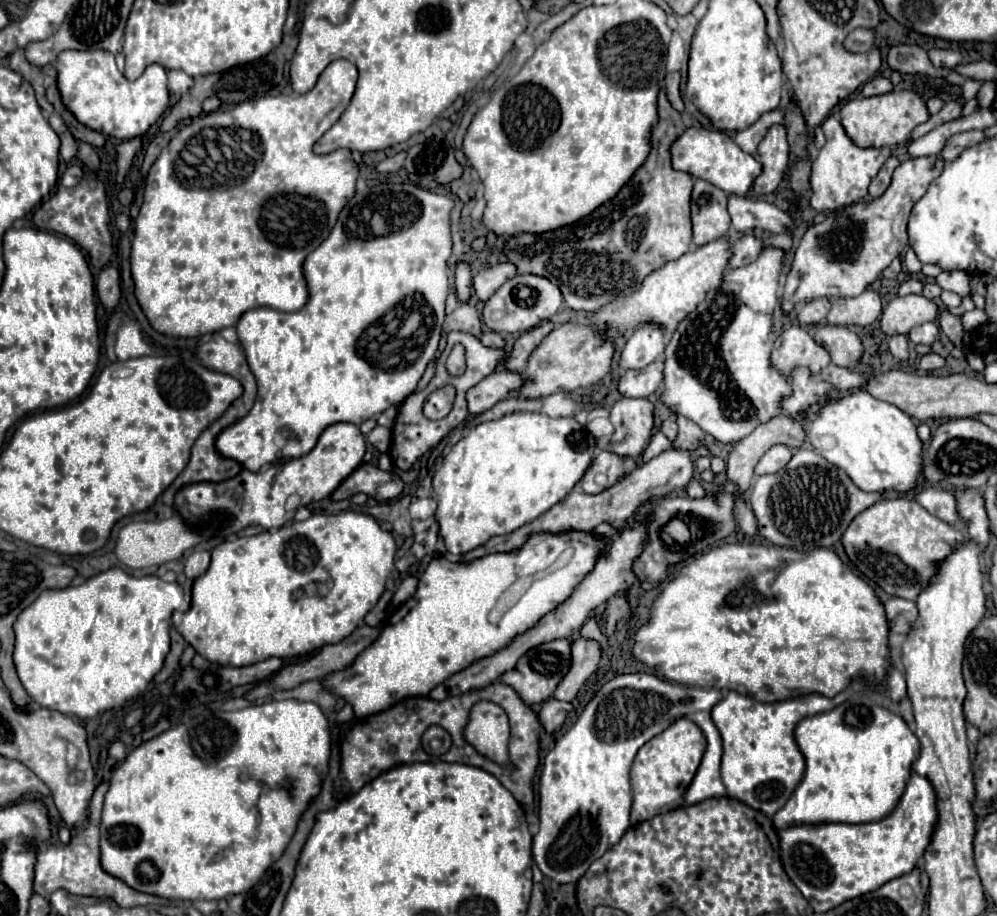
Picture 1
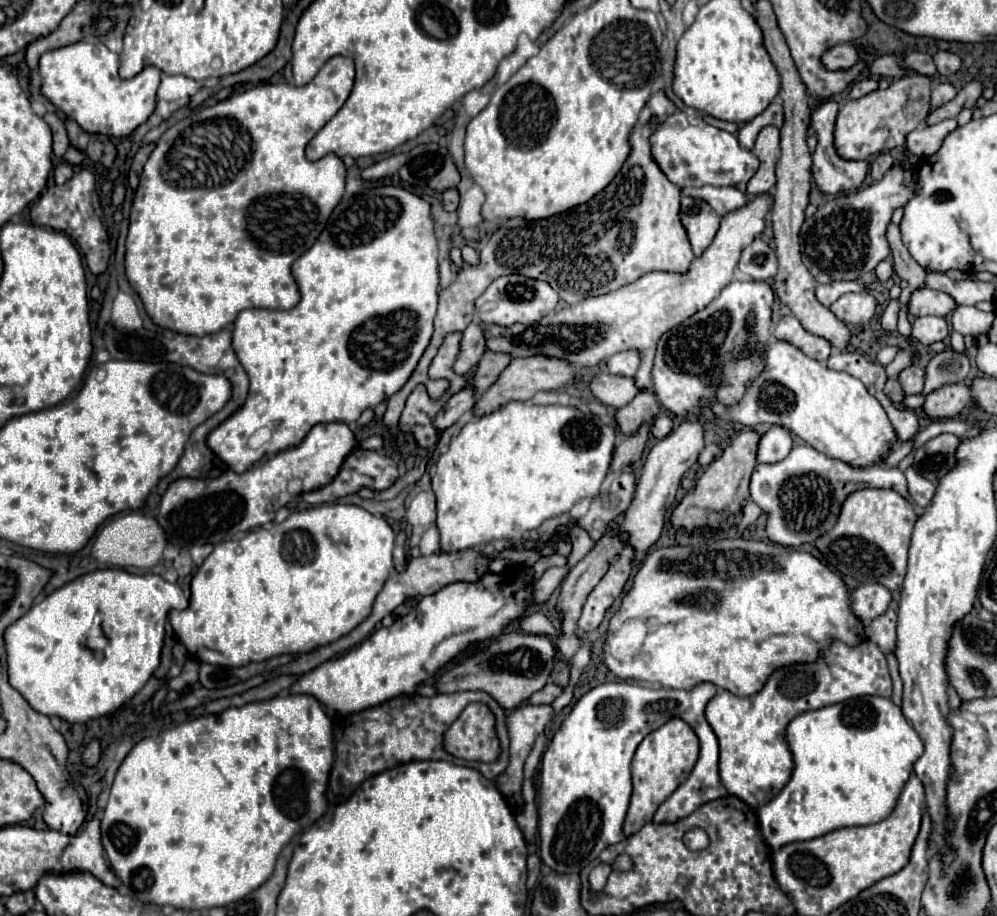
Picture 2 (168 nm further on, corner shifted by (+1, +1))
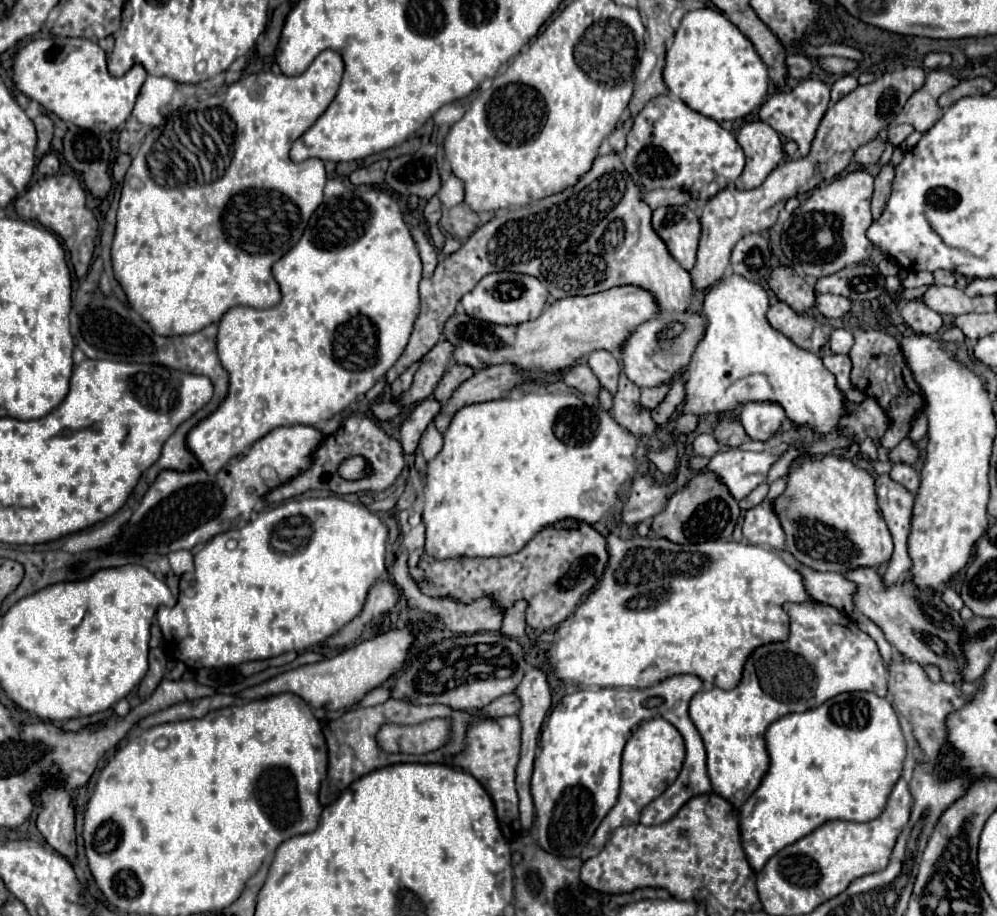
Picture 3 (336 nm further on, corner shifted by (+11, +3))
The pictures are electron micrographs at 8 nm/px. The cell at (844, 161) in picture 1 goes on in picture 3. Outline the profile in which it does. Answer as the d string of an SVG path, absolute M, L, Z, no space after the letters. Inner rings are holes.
M803 79L791 91L775 93L769 101L765 101L765 105L761 105L759 109L759 119L769 123L779 135L793 139L799 145L801 157L805 157L809 153L809 145L815 137L815 131L827 111L827 105L829 105L829 87L819 79Z

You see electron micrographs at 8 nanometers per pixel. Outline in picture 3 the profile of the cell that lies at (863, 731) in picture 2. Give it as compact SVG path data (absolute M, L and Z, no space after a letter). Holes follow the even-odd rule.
M867 691L841 693L815 709L789 713L777 719L765 733L765 745L769 753L769 769L757 791L739 809L743 849L755 871L761 871L765 861L785 845L809 835L827 821L843 819L861 823L879 817L893 785L901 777L907 749L893 705Z

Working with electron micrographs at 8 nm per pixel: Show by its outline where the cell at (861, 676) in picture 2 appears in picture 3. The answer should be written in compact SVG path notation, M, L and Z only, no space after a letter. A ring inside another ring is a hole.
M819 601L785 603L783 609L789 615L787 641L753 649L737 687L699 691L689 701L689 715L693 713L693 723L707 749L711 787L735 807L759 787L769 769L763 737L773 721L795 711L813 709L847 691L871 691L879 697L887 695L887 667L879 655L877 643L861 631L851 617ZM755 663L759 663L759 677Z

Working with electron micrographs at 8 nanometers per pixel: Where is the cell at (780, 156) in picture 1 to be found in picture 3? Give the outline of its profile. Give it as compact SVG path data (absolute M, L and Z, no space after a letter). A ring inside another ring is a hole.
M763 121L747 123L737 135L737 143L745 151L747 165L735 185L737 189L755 189L781 163L783 143L777 131Z

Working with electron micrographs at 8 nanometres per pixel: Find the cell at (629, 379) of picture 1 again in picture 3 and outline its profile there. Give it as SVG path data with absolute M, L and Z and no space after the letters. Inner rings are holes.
M573 365L563 381L569 385L569 387L575 387L579 389L581 393L593 393L597 397L597 391L599 391L599 381L597 377L593 375L593 371L589 369L589 365Z

